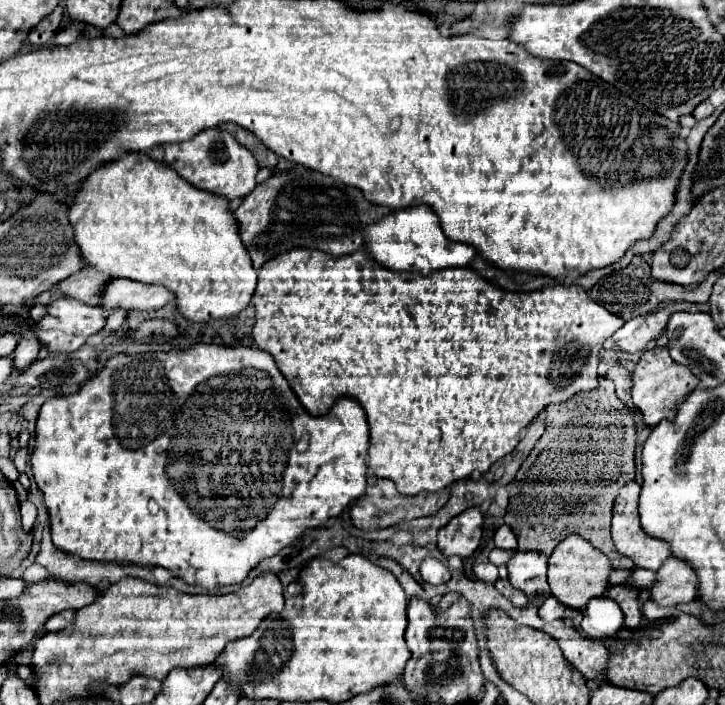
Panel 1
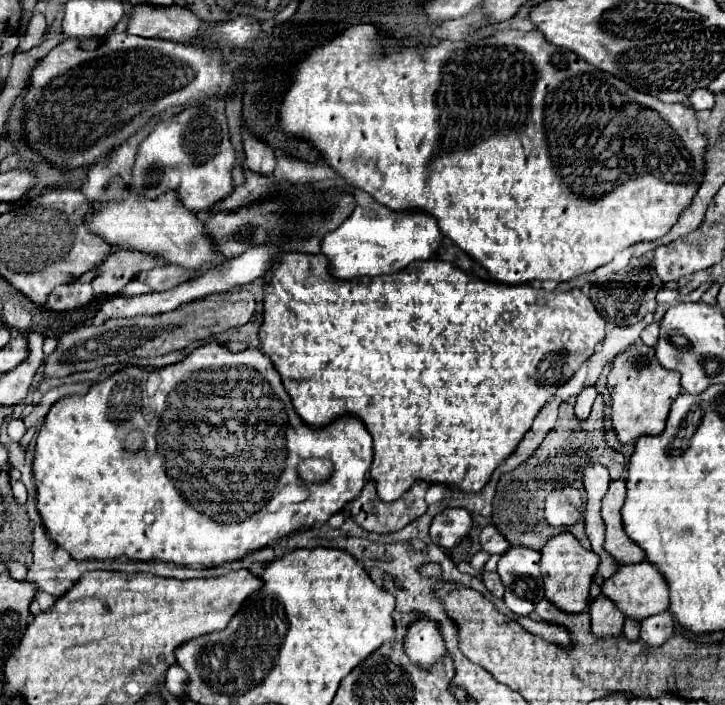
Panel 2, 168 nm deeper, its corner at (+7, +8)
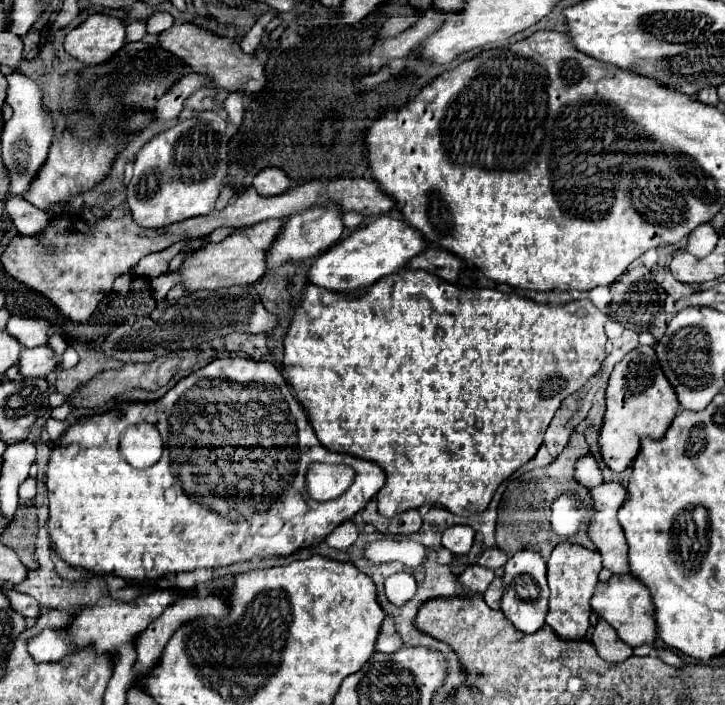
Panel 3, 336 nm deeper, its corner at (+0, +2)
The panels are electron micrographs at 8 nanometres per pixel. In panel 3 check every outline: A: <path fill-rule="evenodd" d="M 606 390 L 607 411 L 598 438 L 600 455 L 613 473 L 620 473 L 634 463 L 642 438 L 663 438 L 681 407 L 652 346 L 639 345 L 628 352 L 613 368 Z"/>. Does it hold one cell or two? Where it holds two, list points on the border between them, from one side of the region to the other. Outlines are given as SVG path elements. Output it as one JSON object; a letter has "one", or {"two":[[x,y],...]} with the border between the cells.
{"A":"one"}

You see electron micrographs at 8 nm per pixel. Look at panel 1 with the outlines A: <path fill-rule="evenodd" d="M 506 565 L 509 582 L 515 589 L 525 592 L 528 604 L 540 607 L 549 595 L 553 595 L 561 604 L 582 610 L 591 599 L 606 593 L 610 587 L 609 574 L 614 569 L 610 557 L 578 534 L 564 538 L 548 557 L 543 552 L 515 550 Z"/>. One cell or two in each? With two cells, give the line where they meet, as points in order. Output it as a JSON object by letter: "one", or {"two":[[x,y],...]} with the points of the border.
{"A":{"two":[[548,557],[546,577],[551,594]]}}

